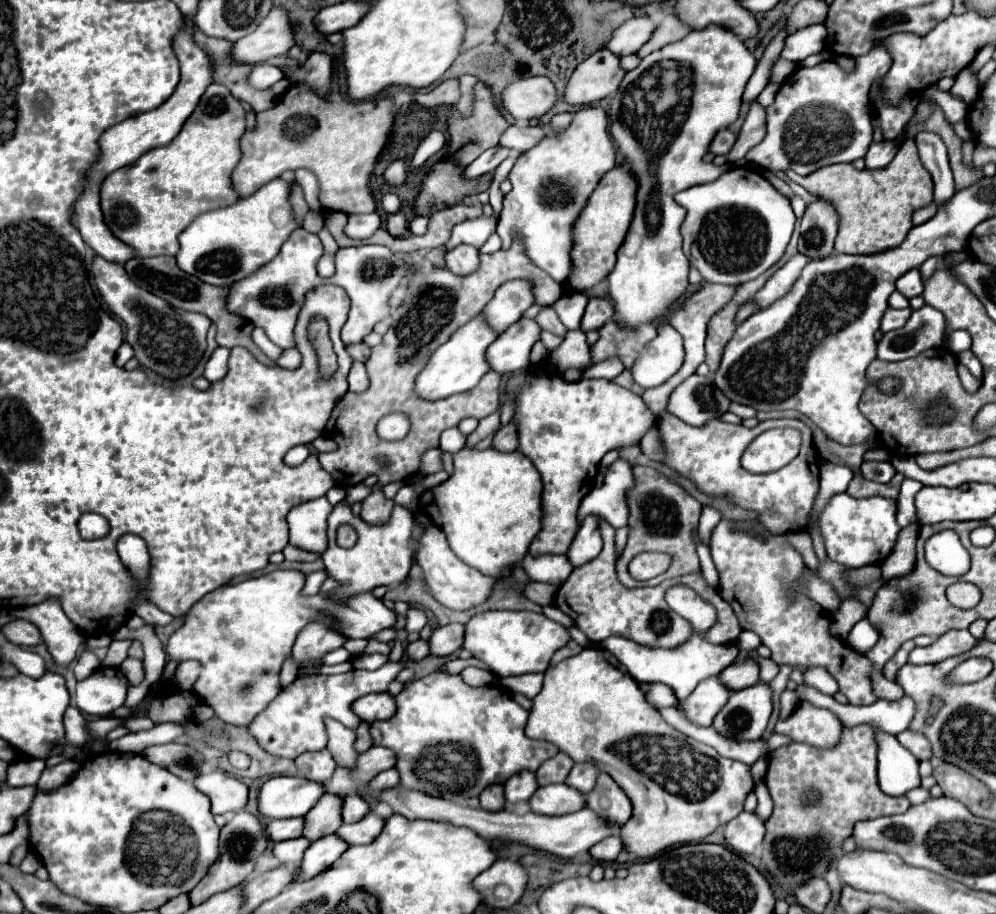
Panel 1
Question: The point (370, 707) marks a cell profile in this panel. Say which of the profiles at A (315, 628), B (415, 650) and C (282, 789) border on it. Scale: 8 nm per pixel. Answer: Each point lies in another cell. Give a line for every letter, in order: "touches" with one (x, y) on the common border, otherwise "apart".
A: apart
B: apart
C: apart

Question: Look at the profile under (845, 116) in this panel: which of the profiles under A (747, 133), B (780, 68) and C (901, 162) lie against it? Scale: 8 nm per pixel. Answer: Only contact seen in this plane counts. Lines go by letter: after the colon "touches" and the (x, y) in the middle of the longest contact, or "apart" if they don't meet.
A: touches (763, 137)
B: touches (789, 75)
C: touches (817, 169)

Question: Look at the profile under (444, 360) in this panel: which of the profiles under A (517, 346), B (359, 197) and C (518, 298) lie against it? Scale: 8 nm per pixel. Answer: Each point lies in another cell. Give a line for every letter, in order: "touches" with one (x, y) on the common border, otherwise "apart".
A: touches (485, 353)
B: apart
C: touches (489, 324)

